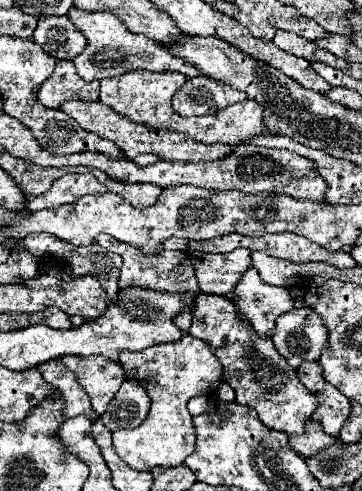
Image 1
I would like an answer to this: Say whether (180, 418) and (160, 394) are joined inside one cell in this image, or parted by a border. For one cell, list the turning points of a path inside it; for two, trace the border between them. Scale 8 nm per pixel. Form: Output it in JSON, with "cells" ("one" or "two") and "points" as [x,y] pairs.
{"cells":"one","points":[[165,411]]}

